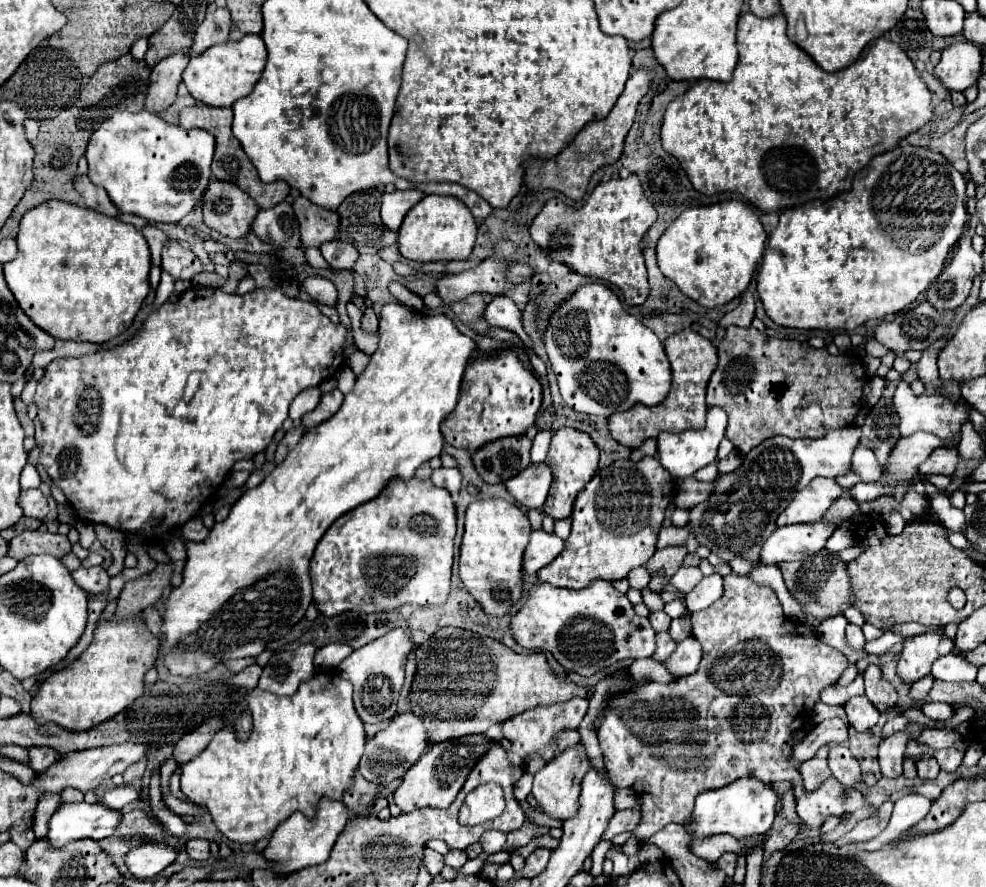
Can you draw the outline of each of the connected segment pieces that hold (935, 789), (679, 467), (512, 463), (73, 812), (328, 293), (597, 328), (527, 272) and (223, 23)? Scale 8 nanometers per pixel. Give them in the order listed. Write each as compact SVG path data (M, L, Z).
M924 783L924 785L918 785L918 787L912 787L912 793L924 795L928 799L938 799L940 793L942 793L942 789L938 785L934 785L934 783Z
M710 407L708 409L708 417L706 417L706 427L700 431L684 431L684 433L660 433L658 437L658 459L662 463L662 467L674 477L674 479L686 479L692 477L698 469L710 465L712 461L716 461L716 453L718 453L718 445L724 439L724 431L728 425L728 417L722 409L718 407Z
M526 435L504 437L474 451L472 461L486 483L502 483L530 465L530 449L532 441Z
M72 803L62 805L54 811L48 825L48 839L54 847L64 847L66 843L94 837L106 839L112 837L120 825L122 813L114 811L102 803Z
M308 277L308 279L304 281L304 287L306 287L306 291L308 291L316 301L320 301L320 303L324 303L324 305L336 305L336 295L338 295L338 291L336 291L336 287L334 287L332 281L328 281L328 279L324 279L324 277Z
M588 283L580 287L566 303L562 303L560 309L556 309L544 333L544 343L552 369L558 377L562 399L566 401L568 407L572 407L578 413L610 417L638 403L654 407L660 401L664 401L670 391L672 371L668 357L664 353L664 345L660 343L654 331L650 331L636 317L628 315L620 299L602 283Z
M512 265L510 269L508 269L508 279L512 281L512 283L520 283L520 281L524 281L524 279L530 279L532 277L532 267L528 267L528 265Z
M212 9L206 13L206 19L200 23L196 37L194 37L194 47L192 53L200 55L206 49L226 43L230 33L230 13L228 9Z

